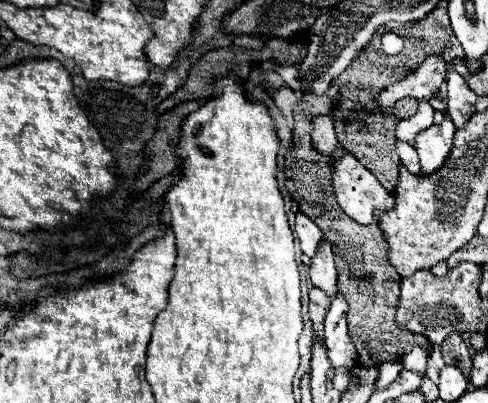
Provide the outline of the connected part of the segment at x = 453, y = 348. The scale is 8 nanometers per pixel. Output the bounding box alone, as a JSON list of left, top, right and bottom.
[440,336,472,376]

